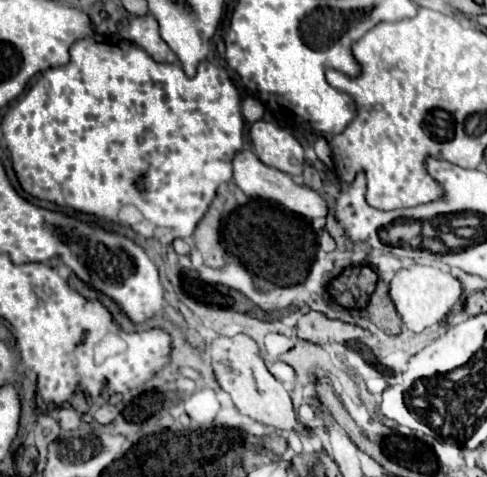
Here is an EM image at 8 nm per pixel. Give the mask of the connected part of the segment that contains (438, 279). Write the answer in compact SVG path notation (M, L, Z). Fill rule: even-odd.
M412 264L402 270L398 270L388 286L392 304L400 318L404 320L404 326L422 332L426 326L438 324L446 318L446 314L456 306L456 302L462 296L462 286L460 282L446 270L434 268L434 266L422 266L422 264Z

